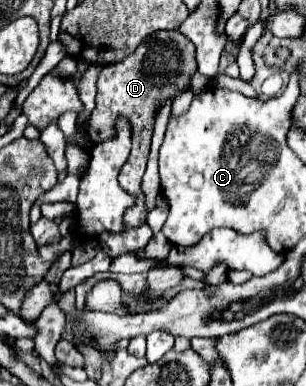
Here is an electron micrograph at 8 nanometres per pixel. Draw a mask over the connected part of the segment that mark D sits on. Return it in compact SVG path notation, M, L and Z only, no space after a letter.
M159 30L153 36L143 38L135 52L131 52L119 64L103 66L99 80L97 80L97 106L91 114L91 128L99 132L99 140L111 140L115 136L115 122L119 118L127 118L133 132L133 148L127 162L121 166L119 184L125 192L135 198L135 204L127 208L123 226L125 230L139 228L147 222L147 208L145 208L145 192L141 190L141 180L147 166L149 144L153 134L153 124L157 116L157 108L167 102L175 100L181 92L191 86L191 74L197 70L195 58L195 44L183 36L179 30Z

